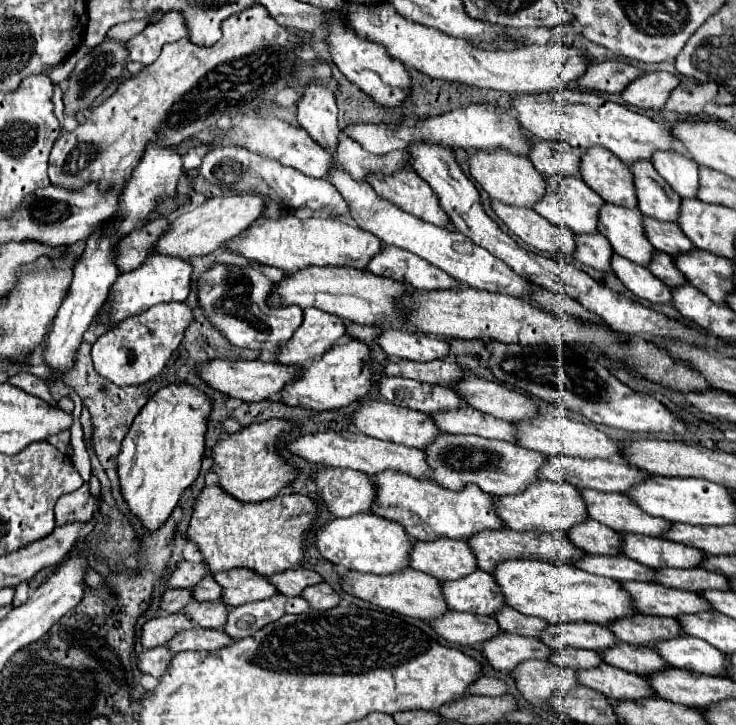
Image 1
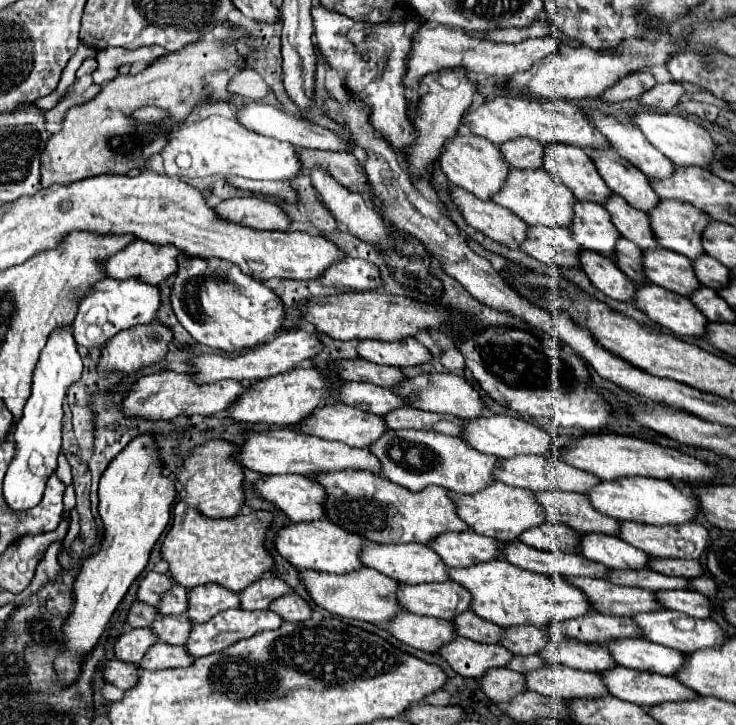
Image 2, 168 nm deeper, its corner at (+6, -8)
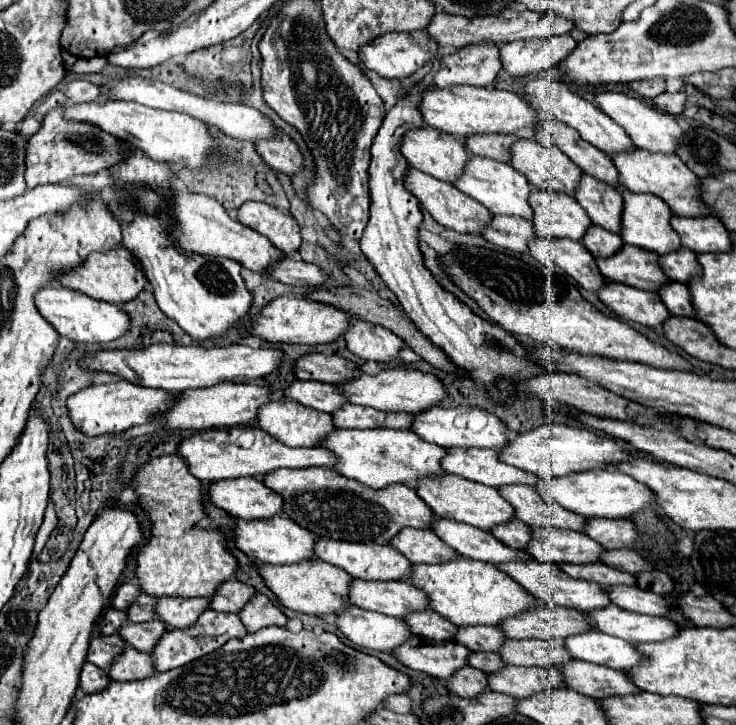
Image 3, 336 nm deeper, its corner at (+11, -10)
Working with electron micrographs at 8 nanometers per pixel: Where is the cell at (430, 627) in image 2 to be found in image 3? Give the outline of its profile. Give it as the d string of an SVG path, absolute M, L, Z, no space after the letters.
M348 607L336 617L338 629L356 645L370 647L376 651L392 651L412 637L408 625L402 619L392 619L374 611L360 611L358 607Z

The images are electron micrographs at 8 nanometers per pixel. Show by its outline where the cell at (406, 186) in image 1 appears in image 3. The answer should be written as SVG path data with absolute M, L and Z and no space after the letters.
M278 135L270 141L256 141L256 149L260 157L274 169L286 175L296 175L302 171L302 151L300 147L286 135Z

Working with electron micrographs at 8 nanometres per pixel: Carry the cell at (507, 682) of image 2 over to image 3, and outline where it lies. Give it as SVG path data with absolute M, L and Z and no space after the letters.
M462 667L460 671L456 671L454 677L450 677L446 681L446 685L450 691L454 691L460 697L474 697L474 695L480 695L490 689L488 673L476 671L474 667Z

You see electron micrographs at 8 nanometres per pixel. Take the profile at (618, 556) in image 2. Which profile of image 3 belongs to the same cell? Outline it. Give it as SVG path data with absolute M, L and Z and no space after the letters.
M538 527L532 529L532 541L526 547L526 551L546 563L600 563L600 555L604 555L604 549L594 539L588 539L588 535L568 529L554 529L554 527Z

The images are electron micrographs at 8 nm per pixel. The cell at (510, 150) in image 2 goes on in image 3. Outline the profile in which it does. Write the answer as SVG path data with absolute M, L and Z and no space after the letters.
M472 135L466 139L466 147L480 157L488 157L494 161L510 163L510 149L516 143L516 135Z

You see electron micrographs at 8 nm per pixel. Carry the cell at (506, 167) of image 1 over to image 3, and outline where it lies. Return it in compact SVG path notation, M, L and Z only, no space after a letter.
M432 127L408 131L402 141L402 155L410 161L414 169L420 169L422 173L428 173L448 183L454 183L454 179L458 179L464 173L464 163L468 163L468 159L472 157L460 137L448 135L444 131L436 131Z

